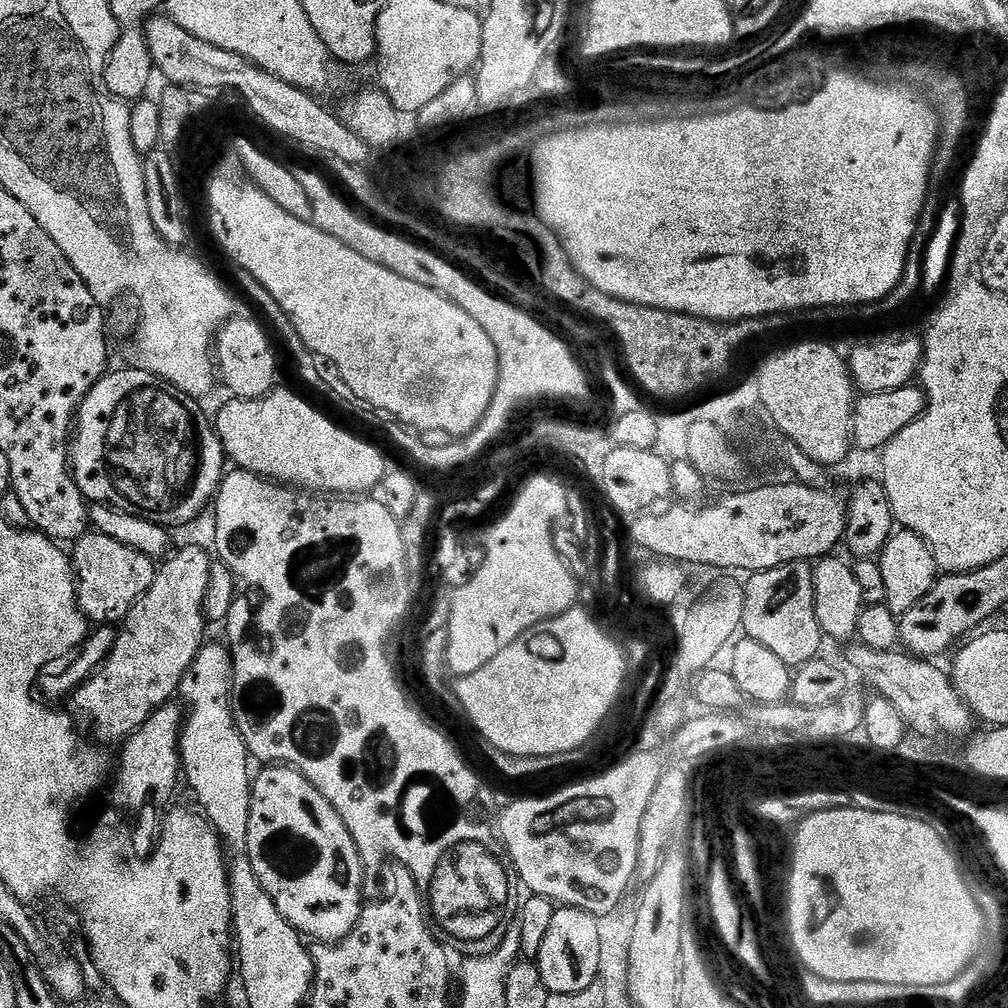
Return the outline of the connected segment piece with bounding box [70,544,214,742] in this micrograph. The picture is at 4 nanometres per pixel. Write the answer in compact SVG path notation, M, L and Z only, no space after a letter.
M196 544L182 549L181 552L175 552L173 551L157 567L154 582L150 582L150 590L142 594L142 598L130 610L128 617L119 625L111 654L79 688L71 693L70 699L72 699L73 706L82 715L92 719L97 734L104 740L123 741L132 733L137 732L146 722L146 718L154 714L154 710L169 703L179 693L185 672L196 661L196 655L206 643L204 603L210 586L213 557L210 552L210 557L208 557L207 550L199 548Z

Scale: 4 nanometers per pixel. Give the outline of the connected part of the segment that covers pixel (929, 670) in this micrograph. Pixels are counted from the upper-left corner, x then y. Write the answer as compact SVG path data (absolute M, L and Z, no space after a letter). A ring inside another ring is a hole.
M859 642L851 643L846 652L847 662L870 684L883 699L892 701L902 714L905 725L912 729L924 740L931 741L944 734L944 736L962 736L970 728L970 716L972 710L969 705L957 694L957 688L953 686L951 675L944 669L938 668L937 663L924 658L913 657L902 650L875 651Z

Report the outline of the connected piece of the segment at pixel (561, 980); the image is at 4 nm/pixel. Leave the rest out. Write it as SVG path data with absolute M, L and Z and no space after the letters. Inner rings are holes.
M563 906L555 909L538 957L542 982L546 982L549 993L578 994L598 980L600 937L597 917L586 910Z

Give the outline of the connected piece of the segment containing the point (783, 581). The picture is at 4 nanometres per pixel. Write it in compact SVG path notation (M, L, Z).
M807 560L790 562L774 570L753 572L743 585L745 614L742 632L747 639L766 646L789 666L809 664L821 655L822 633L816 617L813 565Z

